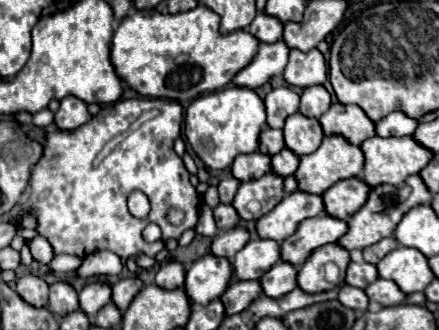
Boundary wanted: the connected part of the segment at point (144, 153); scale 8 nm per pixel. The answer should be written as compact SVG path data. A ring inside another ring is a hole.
M134 98L134 100L118 100L116 104L104 106L98 116L86 122L82 128L72 132L52 132L48 134L48 142L44 148L42 160L32 170L30 190L26 200L20 204L22 210L34 210L38 218L38 232L40 236L48 238L54 246L56 254L74 254L74 256L88 256L96 250L110 250L122 258L132 258L136 254L156 256L170 238L180 238L182 232L194 228L200 216L200 196L196 188L190 184L190 174L184 168L182 158L174 152L174 140L182 132L184 122L184 108L176 100L166 98ZM140 190L150 200L150 214L140 220L128 212L126 200L130 192ZM178 208L184 212L182 224L174 226L168 222L168 210ZM156 222L162 230L162 240L158 242L144 242L142 230L146 224Z

